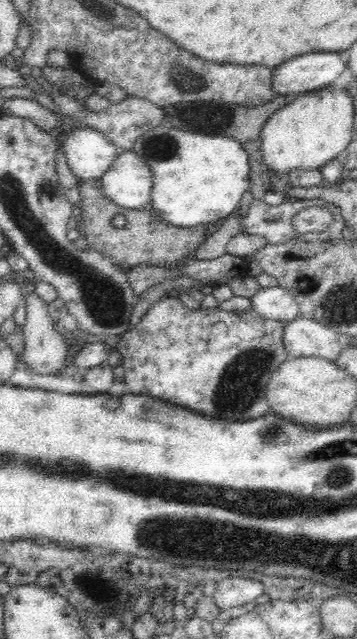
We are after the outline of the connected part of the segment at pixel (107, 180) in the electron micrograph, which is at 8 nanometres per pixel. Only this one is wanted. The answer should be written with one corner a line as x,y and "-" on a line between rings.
132,150
117,155
102,178
104,195
124,209
150,208
153,175

